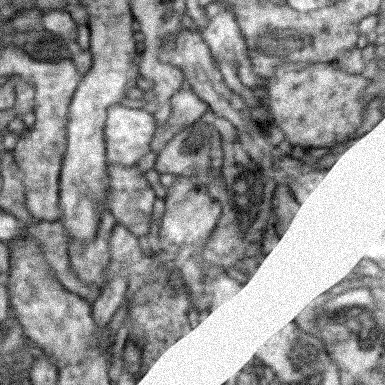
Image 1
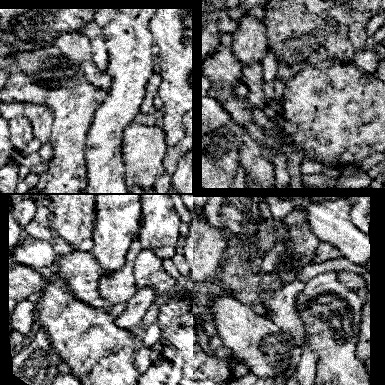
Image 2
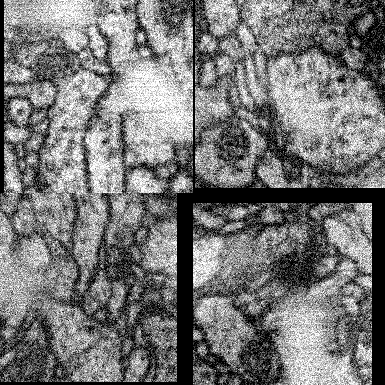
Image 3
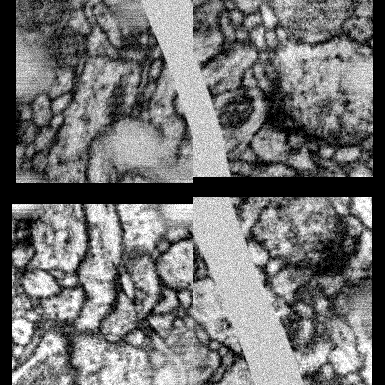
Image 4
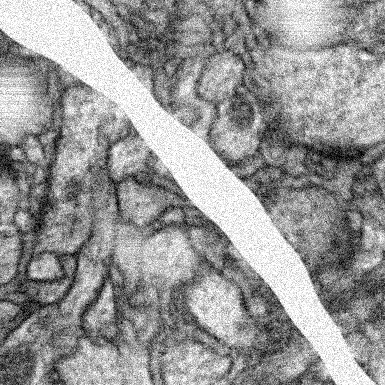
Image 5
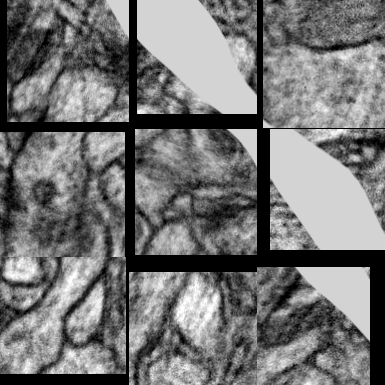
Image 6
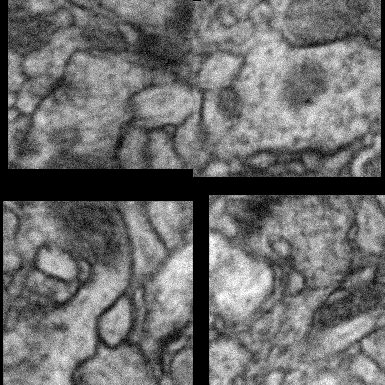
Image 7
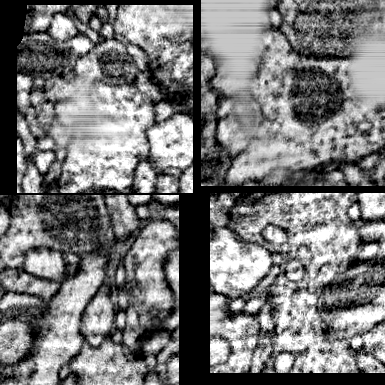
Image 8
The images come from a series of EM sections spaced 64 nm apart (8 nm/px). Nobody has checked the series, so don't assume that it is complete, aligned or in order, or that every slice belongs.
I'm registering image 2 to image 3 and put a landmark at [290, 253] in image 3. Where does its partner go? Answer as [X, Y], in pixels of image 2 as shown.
[279, 252]

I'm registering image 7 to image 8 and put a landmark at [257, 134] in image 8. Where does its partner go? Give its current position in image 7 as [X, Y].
[240, 116]

